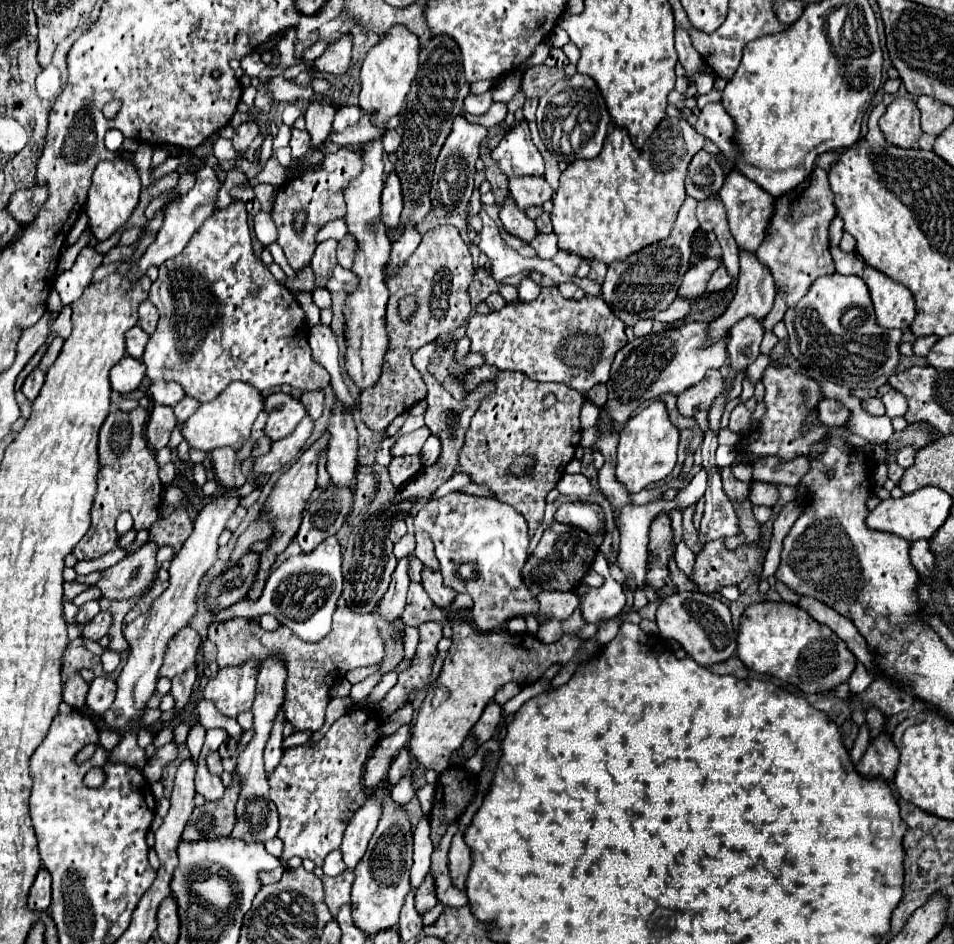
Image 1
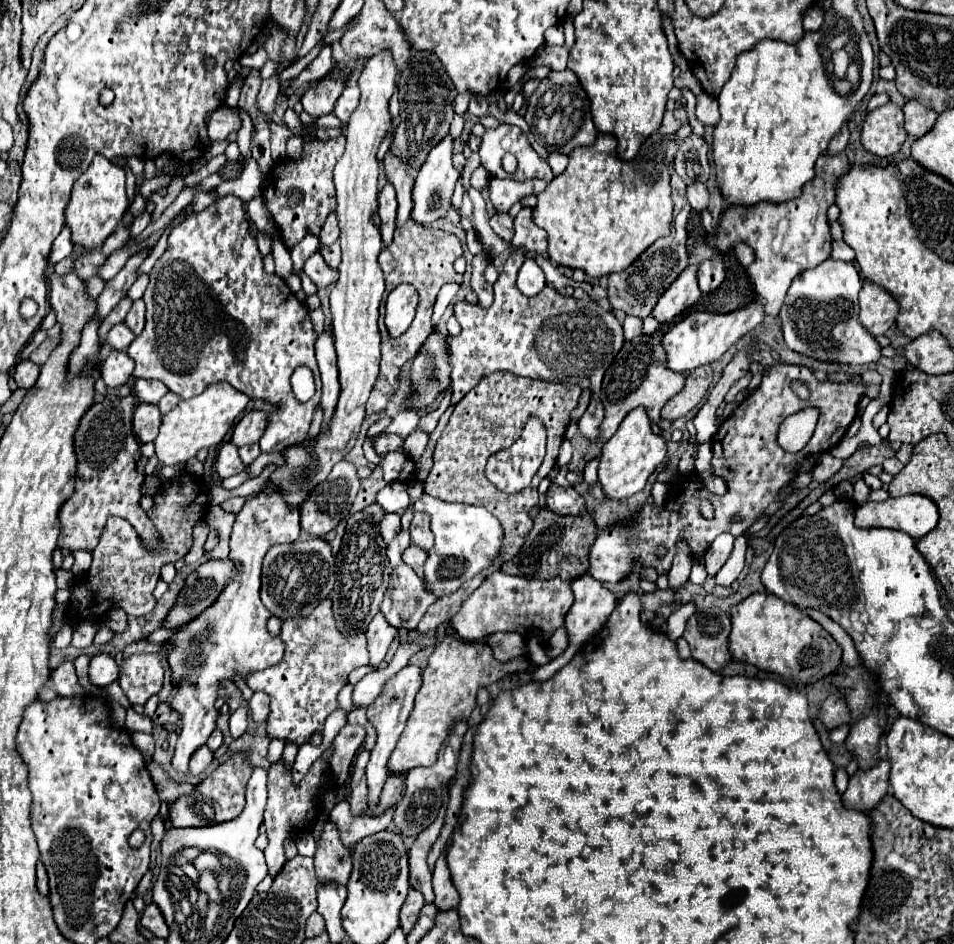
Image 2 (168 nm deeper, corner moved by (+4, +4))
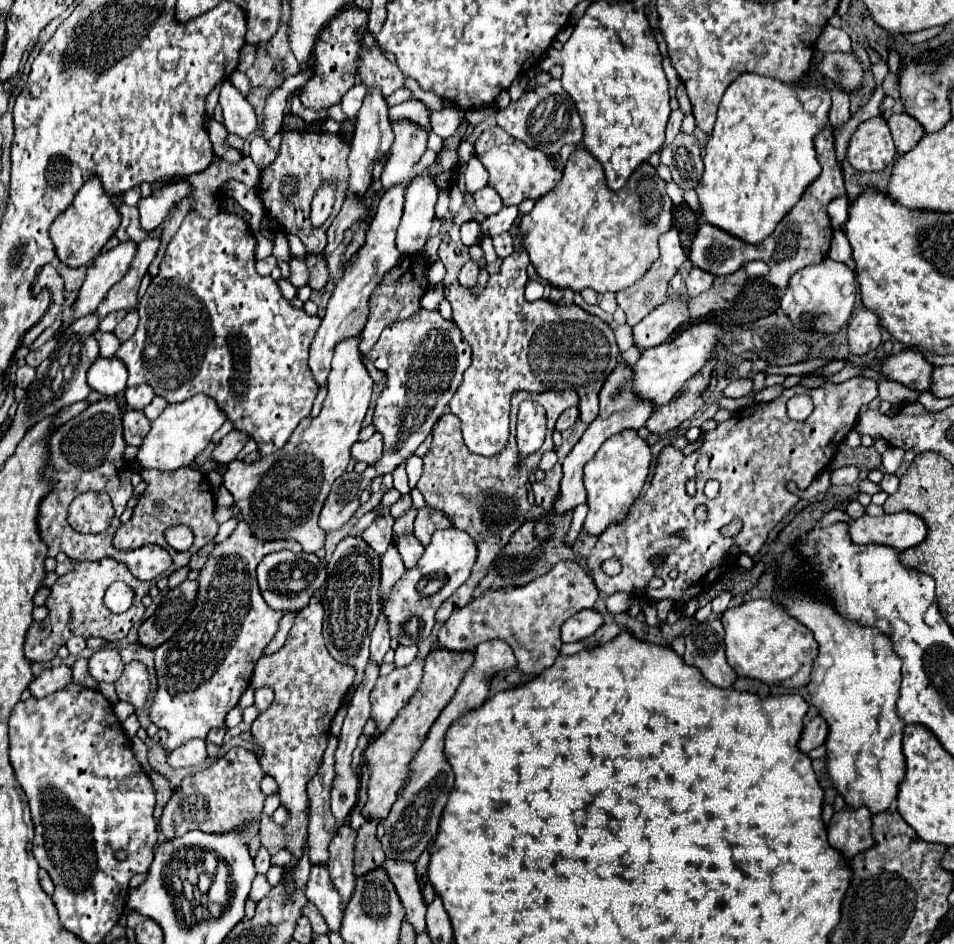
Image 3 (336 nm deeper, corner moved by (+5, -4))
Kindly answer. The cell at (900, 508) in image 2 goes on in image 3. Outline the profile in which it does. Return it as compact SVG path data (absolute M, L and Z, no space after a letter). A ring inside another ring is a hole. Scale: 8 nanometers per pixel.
M891 513L881 517L863 515L849 521L849 537L855 545L887 545L897 551L919 545L927 535L925 523L913 513Z

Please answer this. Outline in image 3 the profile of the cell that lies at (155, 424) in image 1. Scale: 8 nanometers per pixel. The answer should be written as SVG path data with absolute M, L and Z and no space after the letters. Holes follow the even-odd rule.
M125 411L123 413L123 439L127 445L141 445L141 439L147 435L151 421L143 415L143 411Z

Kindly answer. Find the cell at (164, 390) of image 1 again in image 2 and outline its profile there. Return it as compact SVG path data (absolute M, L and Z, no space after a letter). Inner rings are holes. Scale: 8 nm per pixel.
M138 379L134 385L134 391L138 401L158 403L168 393L168 387L158 379Z

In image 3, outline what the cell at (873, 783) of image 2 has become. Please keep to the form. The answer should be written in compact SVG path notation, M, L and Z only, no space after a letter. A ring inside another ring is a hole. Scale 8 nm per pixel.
M867 807L843 809L833 815L827 827L829 843L841 853L845 861L851 861L857 853L873 845L871 839L871 813Z

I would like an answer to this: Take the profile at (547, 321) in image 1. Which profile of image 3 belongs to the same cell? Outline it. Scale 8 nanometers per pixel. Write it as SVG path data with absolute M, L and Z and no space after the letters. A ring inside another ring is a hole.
M521 249L521 253L513 253L513 255L509 255L509 257L503 259L499 273L489 277L487 287L485 287L479 295L473 295L473 293L471 293L467 287L463 287L459 281L451 283L451 285L445 289L445 299L451 303L451 309L453 309L453 321L457 323L457 327L459 327L461 333L465 335L465 341L467 341L467 343L471 345L471 349L473 349L473 363L471 363L471 367L465 371L463 383L461 383L457 395L453 397L453 401L449 403L449 407L451 407L451 413L455 413L455 415L461 419L461 423L463 423L463 439L465 439L465 445L469 447L469 451L479 453L479 455L495 455L497 451L501 451L501 449L505 447L507 437L509 437L509 399L511 399L513 391L523 389L523 391L529 391L529 393L531 393L531 391L549 391L549 389L551 389L551 391L553 391L553 389L575 389L577 395L579 395L579 399L581 399L581 401L579 401L579 417L581 417L583 423L591 423L591 421L597 417L597 413L599 413L599 391L601 391L605 379L609 377L609 373L617 367L619 347L617 347L617 343L615 343L613 329L611 329L605 321L601 321L599 317L593 317L593 315L585 313L585 311L583 311L581 307L577 307L577 305L563 305L563 307L559 307L559 305L555 305L555 303L551 303L551 301L533 301L533 303L525 301L524 289L528 281L527 265L529 265L529 257L525 255L525 249Z

